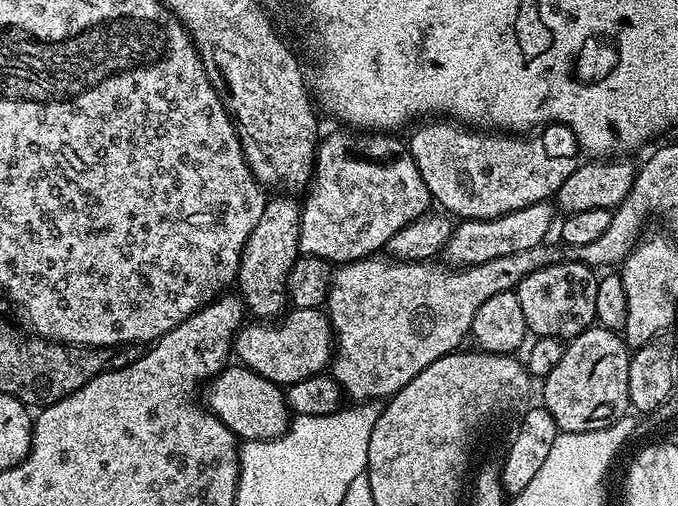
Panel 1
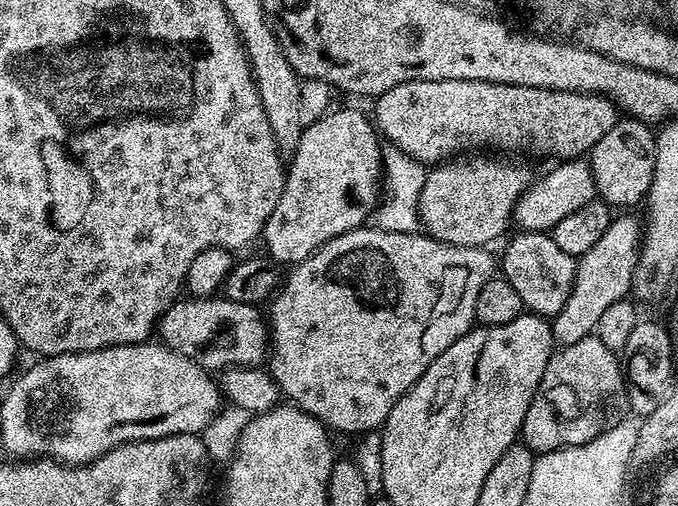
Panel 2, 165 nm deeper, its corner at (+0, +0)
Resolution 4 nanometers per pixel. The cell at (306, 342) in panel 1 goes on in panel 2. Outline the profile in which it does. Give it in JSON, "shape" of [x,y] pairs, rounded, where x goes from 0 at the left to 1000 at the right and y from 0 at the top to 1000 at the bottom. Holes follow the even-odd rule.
{"shape":[[[332,585],[271,591],[255,595],[236,626],[233,660],[249,688],[311,735],[350,723],[379,725],[391,713],[398,652],[379,603],[342,595]]]}

